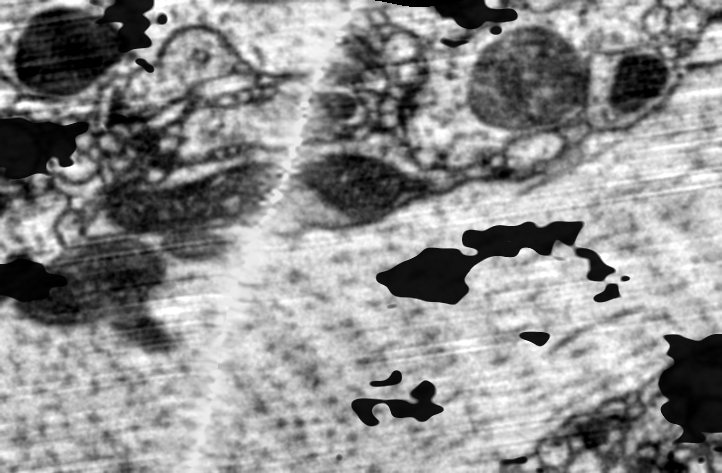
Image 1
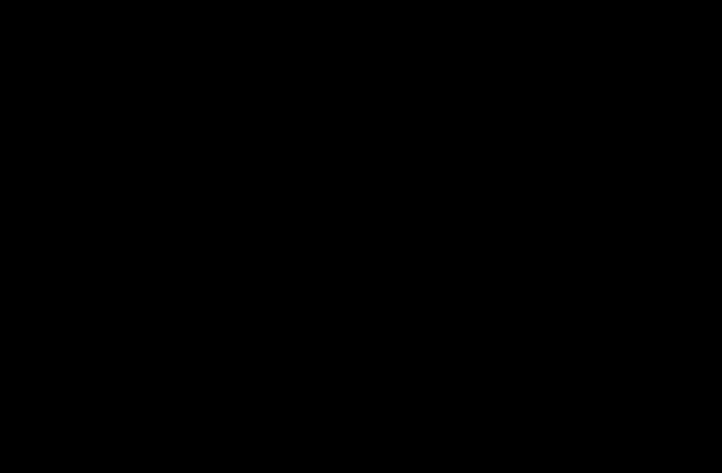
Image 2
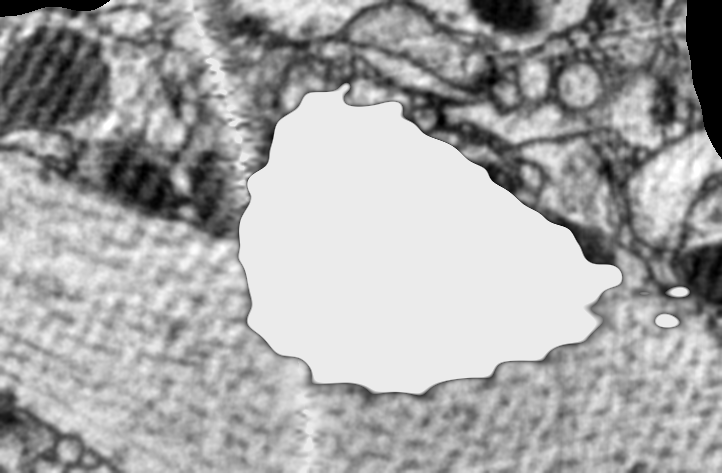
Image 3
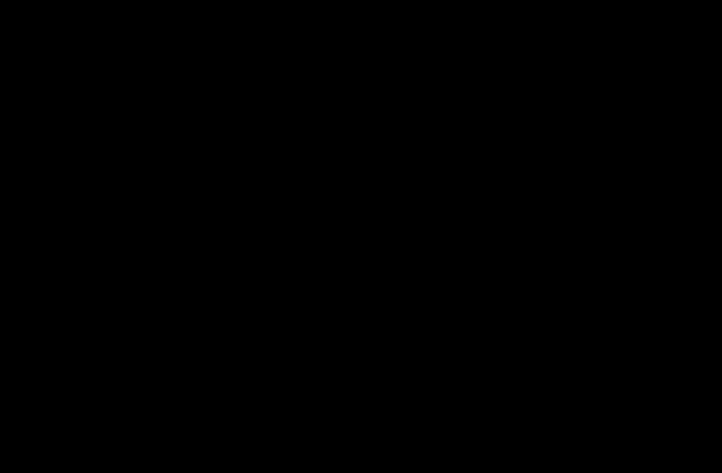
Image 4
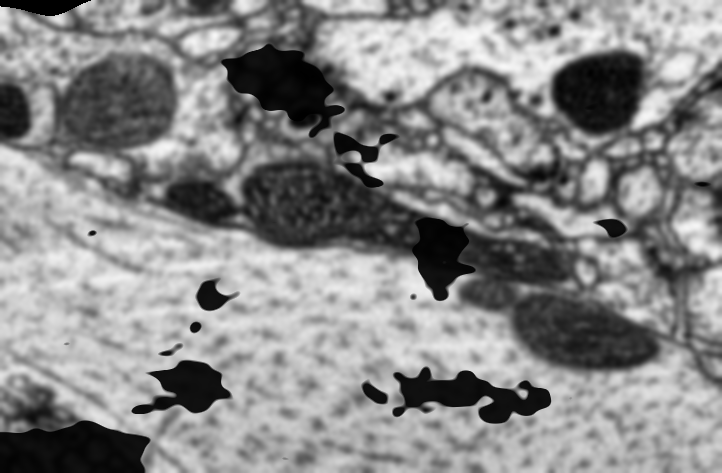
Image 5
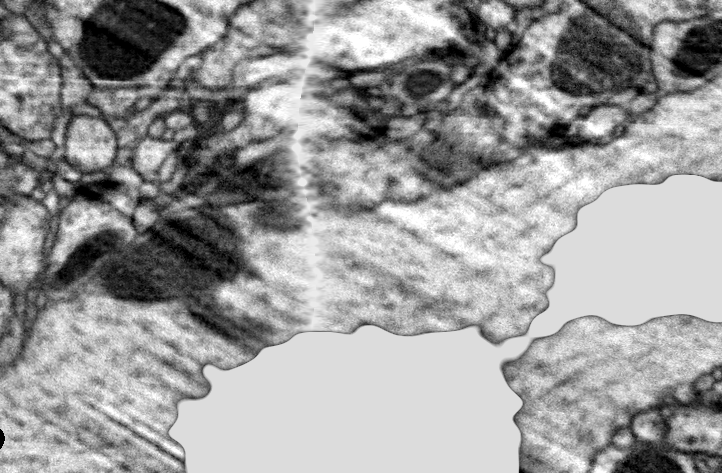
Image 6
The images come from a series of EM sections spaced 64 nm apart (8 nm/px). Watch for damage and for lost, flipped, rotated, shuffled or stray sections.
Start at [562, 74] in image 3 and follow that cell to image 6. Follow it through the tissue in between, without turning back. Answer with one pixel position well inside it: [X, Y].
[91, 146]

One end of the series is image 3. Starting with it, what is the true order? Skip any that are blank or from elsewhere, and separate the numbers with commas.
3, 5, 1, 6

